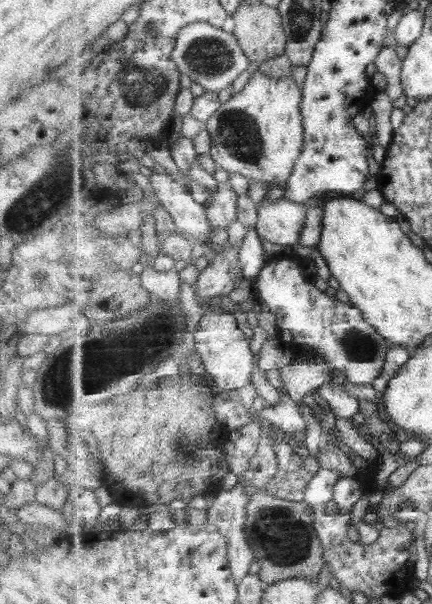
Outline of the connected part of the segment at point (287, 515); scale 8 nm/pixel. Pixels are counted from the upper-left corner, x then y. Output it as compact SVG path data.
M249 489L249 493L251 501L245 526L261 579L267 586L290 577L316 580L325 565L325 551L314 522L318 510L305 500L284 500L257 489Z

